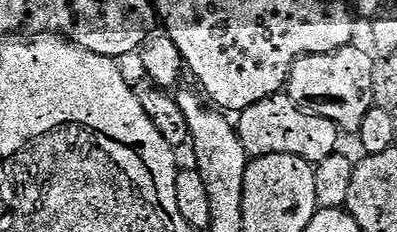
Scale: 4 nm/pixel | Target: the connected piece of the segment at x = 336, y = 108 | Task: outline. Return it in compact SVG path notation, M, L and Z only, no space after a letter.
M358 45L342 47L333 53L320 55L305 55L291 66L287 78L285 93L294 101L302 111L311 115L325 117L339 126L340 132L357 133L361 129L361 121L365 121L365 113L373 106L373 69L375 59L367 56Z

